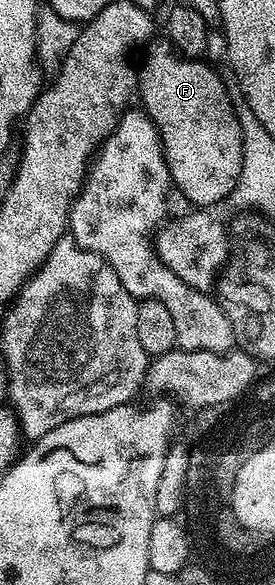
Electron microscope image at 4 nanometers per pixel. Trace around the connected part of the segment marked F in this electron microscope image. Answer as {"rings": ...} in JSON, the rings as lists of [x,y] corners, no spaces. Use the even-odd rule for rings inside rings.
{"rings":[[[167,41],[155,43],[143,52],[144,64],[141,62],[138,67],[138,99],[144,102],[141,103],[142,110],[152,118],[160,134],[172,187],[182,192],[189,204],[200,209],[212,209],[215,203],[231,196],[242,173],[242,129],[228,96],[229,84],[224,83],[223,77],[205,61],[185,59]]]}

